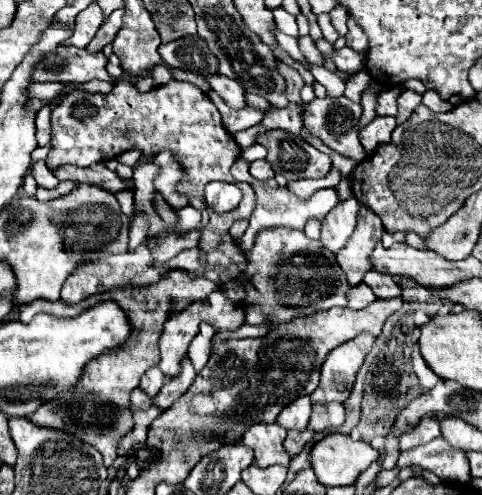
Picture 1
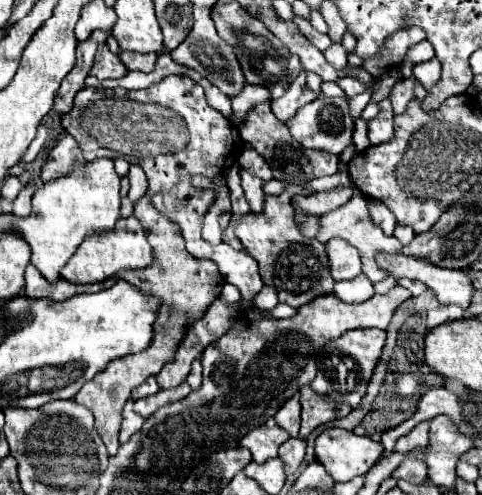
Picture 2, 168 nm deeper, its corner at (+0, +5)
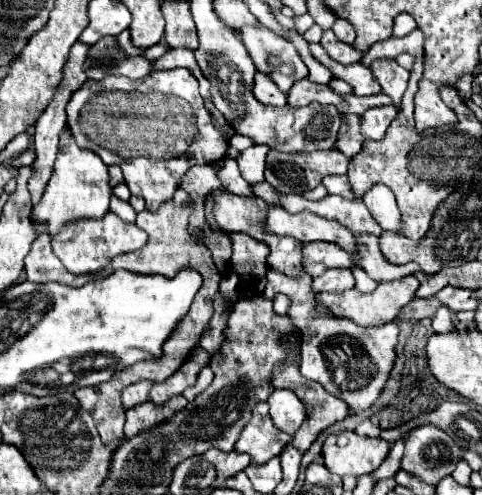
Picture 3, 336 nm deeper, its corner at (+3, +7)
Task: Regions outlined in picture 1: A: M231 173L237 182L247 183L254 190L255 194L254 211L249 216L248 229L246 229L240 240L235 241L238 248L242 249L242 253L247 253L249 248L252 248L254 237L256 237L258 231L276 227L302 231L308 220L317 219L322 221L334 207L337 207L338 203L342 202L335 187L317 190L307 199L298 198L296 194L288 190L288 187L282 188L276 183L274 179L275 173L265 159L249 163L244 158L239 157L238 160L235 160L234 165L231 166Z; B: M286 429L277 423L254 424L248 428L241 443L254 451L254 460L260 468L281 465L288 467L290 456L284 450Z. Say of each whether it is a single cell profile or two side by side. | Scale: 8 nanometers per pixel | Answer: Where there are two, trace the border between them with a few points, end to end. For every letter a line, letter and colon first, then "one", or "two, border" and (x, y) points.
A: two, border (249, 163), (248, 171), (252, 176), (262, 180), (273, 178)
B: one

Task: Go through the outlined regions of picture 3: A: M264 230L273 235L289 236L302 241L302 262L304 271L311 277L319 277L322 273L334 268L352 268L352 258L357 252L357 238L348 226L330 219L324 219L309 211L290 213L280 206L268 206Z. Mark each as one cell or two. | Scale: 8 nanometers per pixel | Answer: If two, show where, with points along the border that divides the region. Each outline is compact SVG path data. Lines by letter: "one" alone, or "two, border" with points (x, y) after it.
A: two, border (302, 243), (308, 241), (335, 242), (352, 256)

